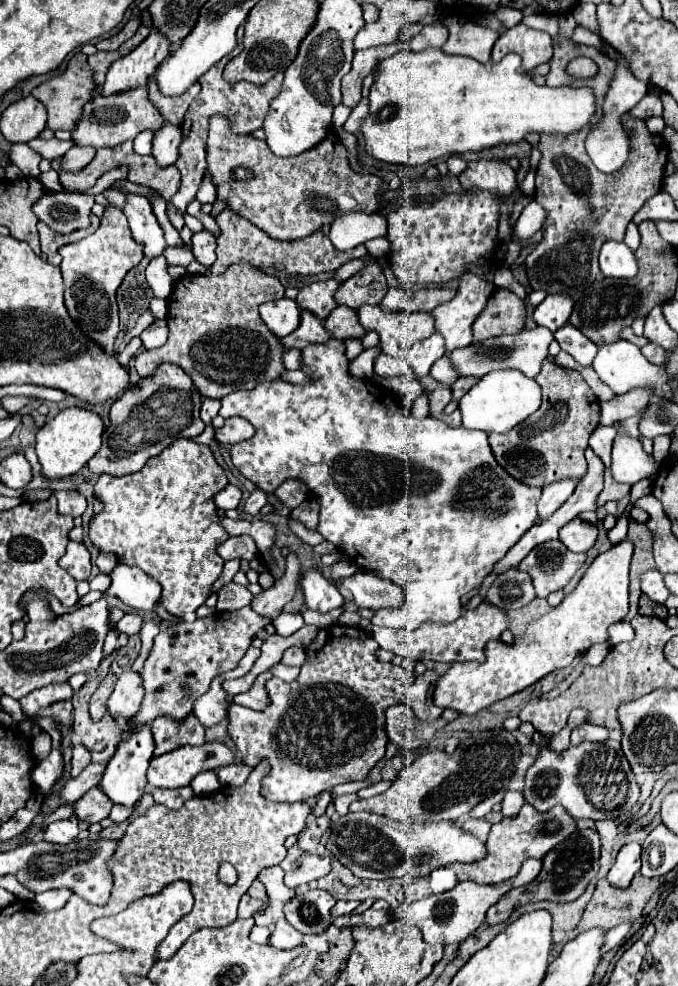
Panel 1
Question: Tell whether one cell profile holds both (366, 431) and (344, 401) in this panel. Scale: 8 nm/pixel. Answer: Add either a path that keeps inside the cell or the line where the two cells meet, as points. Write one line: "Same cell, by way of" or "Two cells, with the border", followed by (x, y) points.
Same cell, by way of (359, 428)

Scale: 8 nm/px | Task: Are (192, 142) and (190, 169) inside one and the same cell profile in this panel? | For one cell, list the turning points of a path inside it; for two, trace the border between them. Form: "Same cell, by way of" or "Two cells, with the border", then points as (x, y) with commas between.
Same cell, by way of (188, 155)

